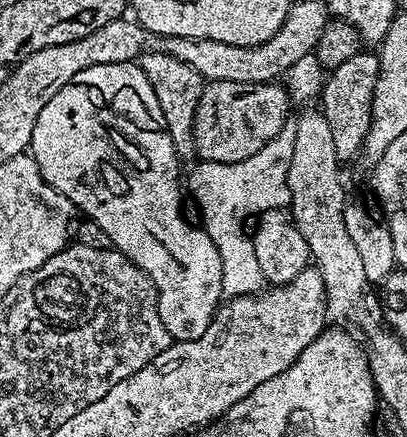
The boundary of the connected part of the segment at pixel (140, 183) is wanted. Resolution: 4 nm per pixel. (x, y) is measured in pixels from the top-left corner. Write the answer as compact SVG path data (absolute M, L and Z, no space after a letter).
M132 61L113 65L93 65L89 69L81 69L81 73L77 73L77 77L73 77L65 86L57 89L57 93L53 93L53 97L49 97L45 109L41 109L41 113L37 117L37 125L33 125L29 154L35 158L35 164L43 180L53 189L57 189L57 193L64 195L70 201L72 208L80 207L84 211L82 214L102 229L108 244L151 278L151 284L155 287L155 295L159 298L161 325L165 325L172 340L177 343L197 341L197 337L201 337L205 333L205 329L209 329L209 325L215 319L221 306L221 300L224 298L221 253L217 251L217 245L207 236L207 232L203 230L202 226L195 224L194 227L183 216L183 203L179 200L181 175L179 179L179 171L175 168L175 162L177 162L175 146L169 133L164 129L163 114L157 105L157 93L153 93L153 85L149 85L149 77L145 77L142 66L138 62Z

